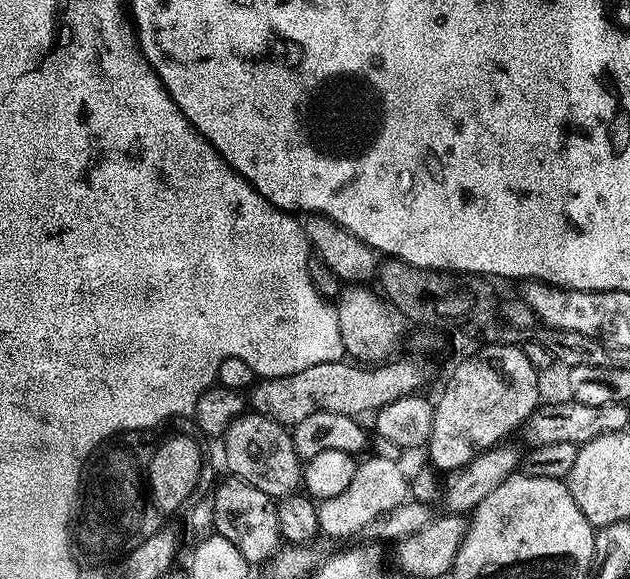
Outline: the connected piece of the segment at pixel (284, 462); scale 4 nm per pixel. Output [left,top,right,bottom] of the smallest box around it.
[223,411,303,499]

